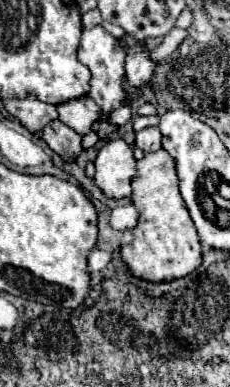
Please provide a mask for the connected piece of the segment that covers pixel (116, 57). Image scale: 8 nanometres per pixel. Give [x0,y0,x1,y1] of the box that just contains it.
[79,26,135,140]

